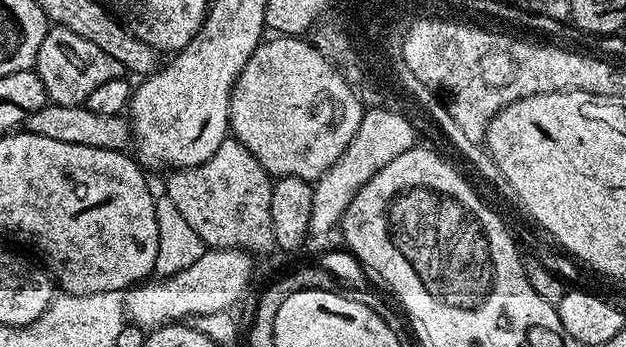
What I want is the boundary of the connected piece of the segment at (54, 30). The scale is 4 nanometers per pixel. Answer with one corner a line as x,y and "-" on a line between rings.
59,26
49,27
48,33
42,38
34,71
49,101
62,106
83,105
97,86
110,82
110,78
124,76
126,72
118,58
110,58
110,54
106,54
106,50
98,50
94,42
86,42
86,38
78,38
78,34

